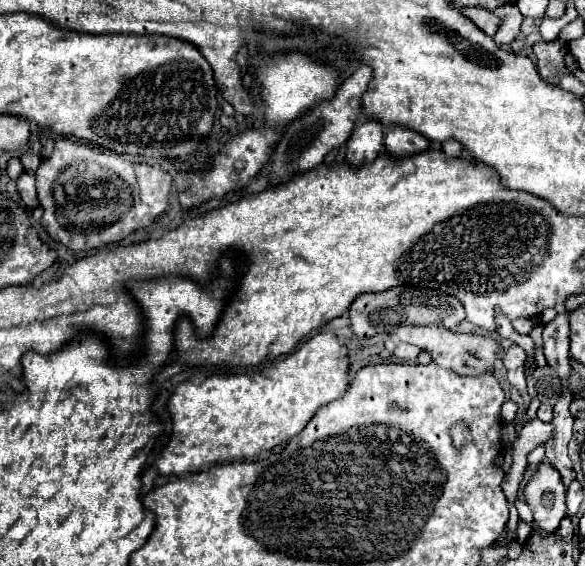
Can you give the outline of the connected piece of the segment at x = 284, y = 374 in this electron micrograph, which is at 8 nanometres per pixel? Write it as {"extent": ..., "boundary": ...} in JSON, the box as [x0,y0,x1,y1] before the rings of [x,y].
{"extent":[155,332,351,476],"boundary":[[[321,332],[321,334],[313,336],[313,338],[309,338],[305,344],[301,344],[301,346],[299,346],[293,354],[289,354],[289,356],[281,358],[281,360],[279,360],[279,364],[267,366],[263,372],[215,374],[215,376],[207,378],[203,384],[181,384],[181,386],[175,390],[175,394],[171,396],[171,400],[169,400],[169,412],[171,412],[171,416],[173,416],[173,436],[171,436],[169,444],[163,448],[161,456],[155,460],[157,470],[159,470],[161,474],[165,474],[165,476],[169,476],[169,474],[175,474],[175,476],[181,476],[181,474],[193,474],[193,472],[207,470],[207,468],[211,468],[211,466],[215,466],[215,464],[229,462],[229,460],[255,460],[255,458],[259,456],[259,452],[261,452],[261,450],[271,450],[271,448],[273,448],[273,446],[277,446],[277,444],[289,442],[293,436],[297,436],[297,434],[305,428],[305,424],[313,418],[313,414],[315,414],[321,406],[325,406],[325,404],[329,404],[329,402],[339,400],[339,398],[343,398],[343,396],[345,396],[345,392],[347,392],[347,388],[349,388],[349,380],[347,380],[349,368],[351,368],[351,364],[349,364],[347,346],[345,346],[345,344],[341,344],[341,342],[337,340],[337,336],[335,336],[335,334],[331,334],[331,332]]]}

